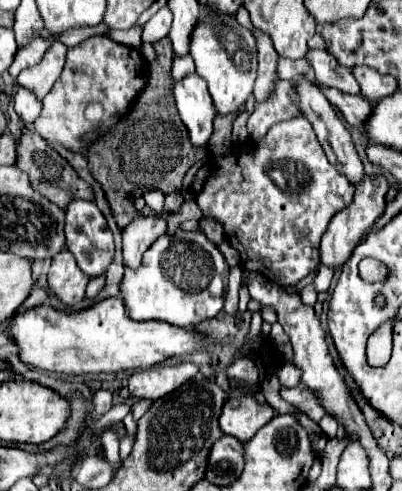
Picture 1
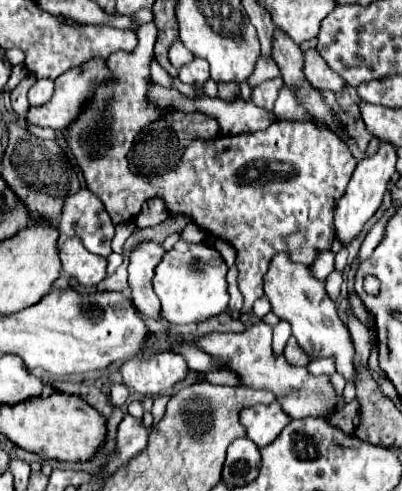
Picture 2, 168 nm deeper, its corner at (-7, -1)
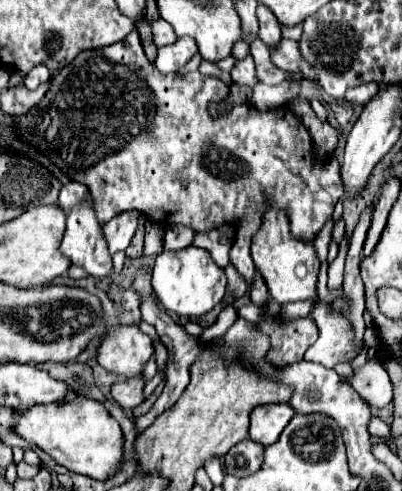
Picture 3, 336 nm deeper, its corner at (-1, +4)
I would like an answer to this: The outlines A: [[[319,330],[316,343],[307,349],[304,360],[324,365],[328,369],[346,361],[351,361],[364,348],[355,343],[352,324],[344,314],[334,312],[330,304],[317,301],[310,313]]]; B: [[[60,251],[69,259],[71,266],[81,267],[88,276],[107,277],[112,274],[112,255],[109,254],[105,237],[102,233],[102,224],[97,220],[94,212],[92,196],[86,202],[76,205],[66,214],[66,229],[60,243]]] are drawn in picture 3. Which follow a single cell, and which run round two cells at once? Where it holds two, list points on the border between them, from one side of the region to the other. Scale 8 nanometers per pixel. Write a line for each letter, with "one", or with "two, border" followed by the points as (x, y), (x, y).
A: one
B: one

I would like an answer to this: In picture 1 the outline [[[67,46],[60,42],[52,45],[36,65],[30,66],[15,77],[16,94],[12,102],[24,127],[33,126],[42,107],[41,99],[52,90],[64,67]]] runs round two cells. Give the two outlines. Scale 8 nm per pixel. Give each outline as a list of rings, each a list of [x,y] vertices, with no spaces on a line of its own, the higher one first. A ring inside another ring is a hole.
[[[60,42],[52,45],[36,65],[30,66],[15,77],[17,86],[23,87],[29,93],[33,93],[37,99],[43,97],[52,90],[64,67],[67,46]]]
[[[17,86],[12,102],[14,111],[20,116],[24,127],[33,126],[37,121],[42,107],[40,99],[37,99],[33,93],[29,93],[23,87]]]

